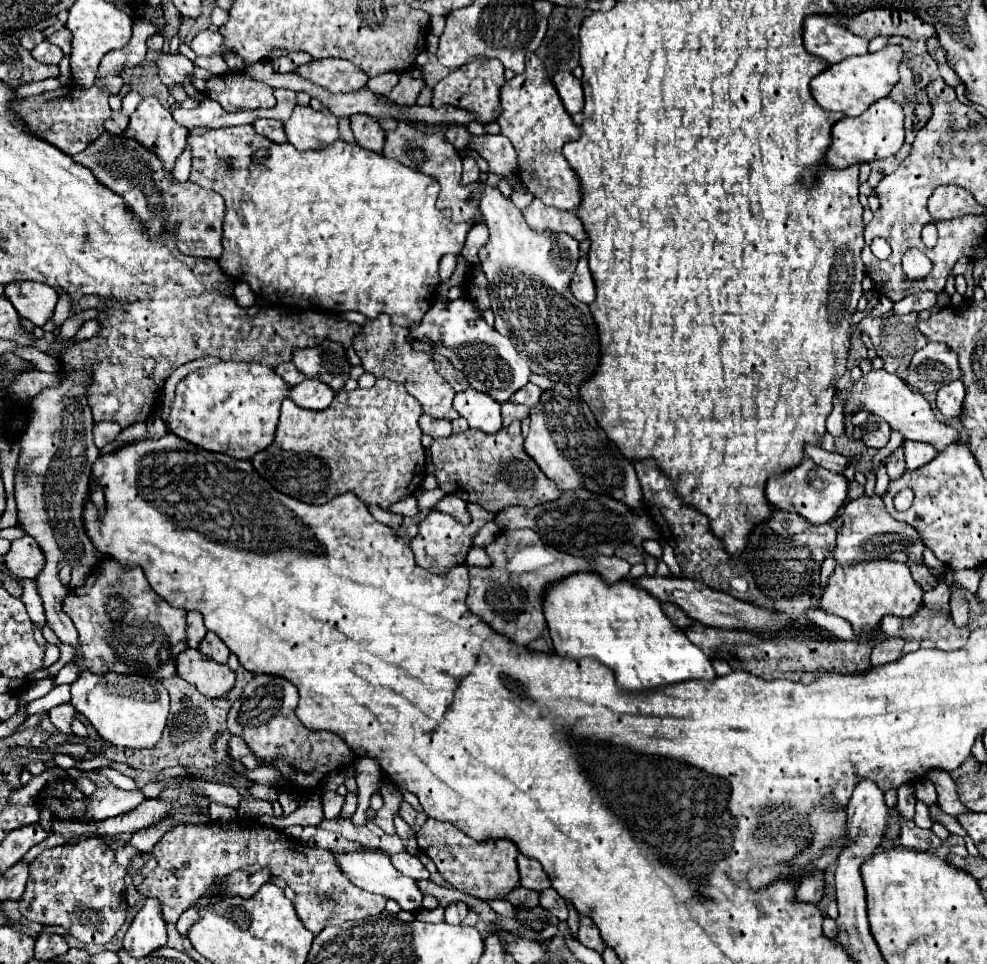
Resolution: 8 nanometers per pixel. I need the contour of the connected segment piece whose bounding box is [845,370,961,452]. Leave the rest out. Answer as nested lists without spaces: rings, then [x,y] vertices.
[[[873,370],[865,374],[861,380],[853,382],[851,390],[847,392],[847,406],[845,414],[851,414],[853,410],[869,410],[875,416],[885,418],[893,430],[899,430],[905,440],[917,440],[917,442],[927,442],[941,452],[953,442],[961,440],[961,434],[943,422],[939,422],[933,414],[933,408],[925,400],[921,392],[913,392],[901,378],[885,372],[885,370]]]

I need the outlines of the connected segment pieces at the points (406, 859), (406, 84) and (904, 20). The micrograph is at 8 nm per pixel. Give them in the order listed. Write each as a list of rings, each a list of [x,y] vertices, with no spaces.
[[[399,852],[399,854],[393,854],[391,856],[391,864],[403,872],[405,876],[409,878],[415,878],[415,880],[421,880],[421,878],[429,878],[429,872],[425,870],[425,866],[421,864],[421,860],[413,854],[407,854],[407,852]]]
[[[401,76],[399,84],[385,96],[387,102],[397,104],[397,106],[415,106],[417,104],[417,96],[423,90],[425,82],[423,80],[415,80],[411,76]]]
[[[895,8],[865,10],[853,18],[847,18],[841,24],[867,40],[875,36],[905,36],[911,40],[935,36],[935,28],[931,24],[923,22],[911,12]]]

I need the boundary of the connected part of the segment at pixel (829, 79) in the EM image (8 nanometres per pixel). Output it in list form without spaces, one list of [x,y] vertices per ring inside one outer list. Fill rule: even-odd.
[[[885,46],[879,52],[873,54],[863,54],[863,56],[853,56],[847,58],[835,66],[827,66],[819,76],[815,76],[811,80],[811,94],[817,100],[819,106],[823,106],[825,110],[833,110],[833,112],[843,112],[845,116],[859,116],[863,114],[873,102],[877,102],[879,98],[885,98],[891,88],[899,82],[899,62],[903,58],[903,50],[901,46]]]

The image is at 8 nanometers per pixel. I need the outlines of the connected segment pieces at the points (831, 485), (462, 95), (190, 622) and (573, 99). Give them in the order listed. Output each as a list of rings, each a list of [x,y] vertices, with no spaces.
[[[807,458],[797,468],[785,472],[779,478],[771,478],[767,482],[767,500],[771,506],[783,510],[783,512],[795,512],[809,520],[811,524],[827,524],[833,518],[837,518],[839,510],[847,502],[849,482],[845,476],[835,476],[833,472],[827,472],[825,468],[817,468],[817,464]]]
[[[477,58],[475,62],[469,62],[469,64],[461,66],[461,68],[457,68],[455,72],[451,72],[447,78],[443,78],[433,88],[433,104],[431,106],[439,108],[443,104],[449,104],[449,106],[463,108],[463,110],[475,114],[477,122],[483,122],[483,124],[495,122],[499,118],[499,114],[503,112],[501,100],[499,100],[501,86],[505,84],[503,72],[505,72],[505,68],[503,68],[503,64],[499,64],[499,60]]]
[[[187,612],[187,648],[197,648],[205,632],[203,616],[199,616],[199,612]]]
[[[557,72],[553,76],[553,84],[569,114],[577,114],[583,110],[583,88],[571,72]]]

